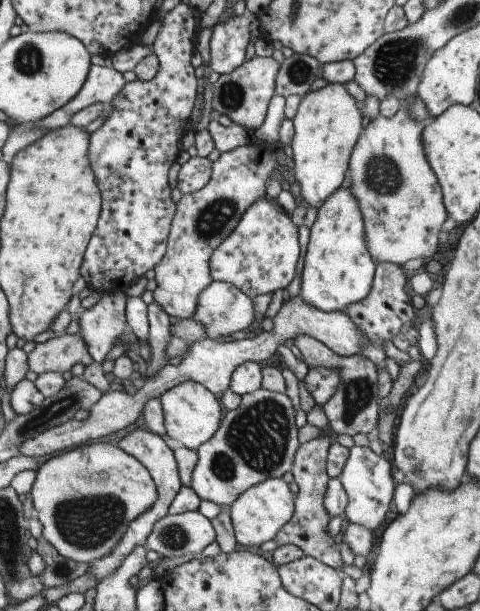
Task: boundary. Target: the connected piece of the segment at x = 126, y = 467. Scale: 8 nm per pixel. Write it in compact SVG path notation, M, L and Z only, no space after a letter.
M107 441L89 443L49 459L36 471L30 492L34 514L42 525L42 538L65 559L88 564L107 557L120 542L129 524L154 505L158 497L151 473L135 457Z

